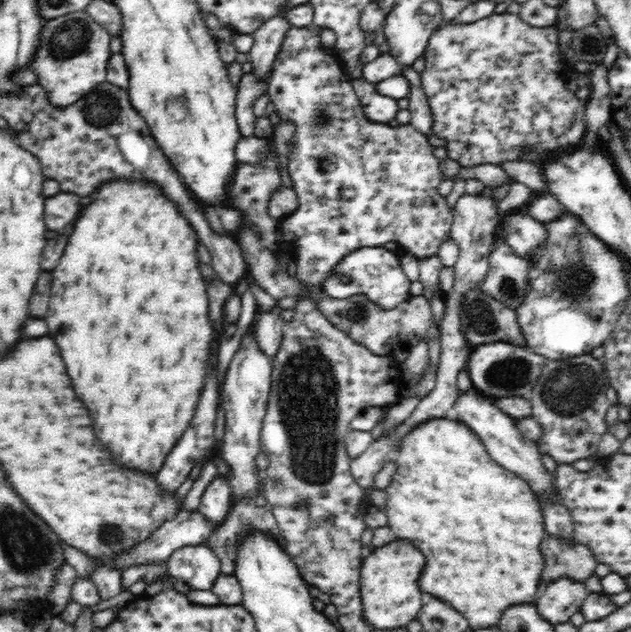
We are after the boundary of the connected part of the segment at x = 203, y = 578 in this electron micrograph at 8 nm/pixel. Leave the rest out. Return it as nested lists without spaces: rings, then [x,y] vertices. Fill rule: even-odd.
[[[206,542],[178,548],[166,563],[169,576],[195,590],[211,590],[213,582],[222,574],[220,559]]]

